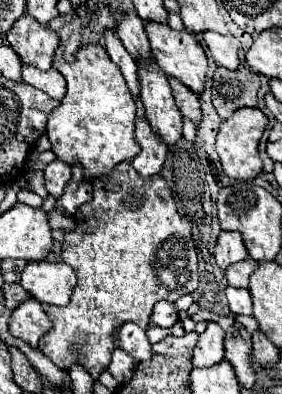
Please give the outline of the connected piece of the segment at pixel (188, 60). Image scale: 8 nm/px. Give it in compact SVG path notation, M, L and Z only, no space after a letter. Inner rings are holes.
M146 21L144 25L146 35L150 39L150 47L152 47L152 55L154 61L170 75L180 79L182 83L186 83L186 87L190 87L194 93L202 93L204 89L204 77L206 77L206 53L202 49L202 43L198 41L198 37L194 33L188 33L186 29L182 31L174 31L172 27L168 27L166 23L154 23L154 21Z

